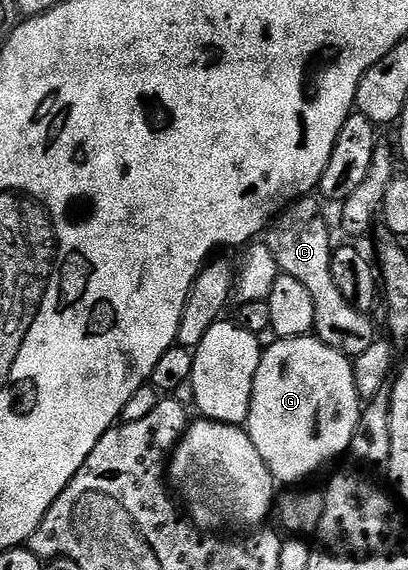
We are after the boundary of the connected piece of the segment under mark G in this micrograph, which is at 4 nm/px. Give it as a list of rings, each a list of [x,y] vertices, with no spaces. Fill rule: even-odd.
[[[315,336],[281,338],[273,343],[263,351],[254,376],[246,429],[254,448],[258,448],[258,456],[262,456],[277,483],[304,484],[327,462],[334,461],[336,457],[339,459],[347,451],[350,436],[360,419],[362,399],[356,391],[352,359],[347,354],[330,348]]]

